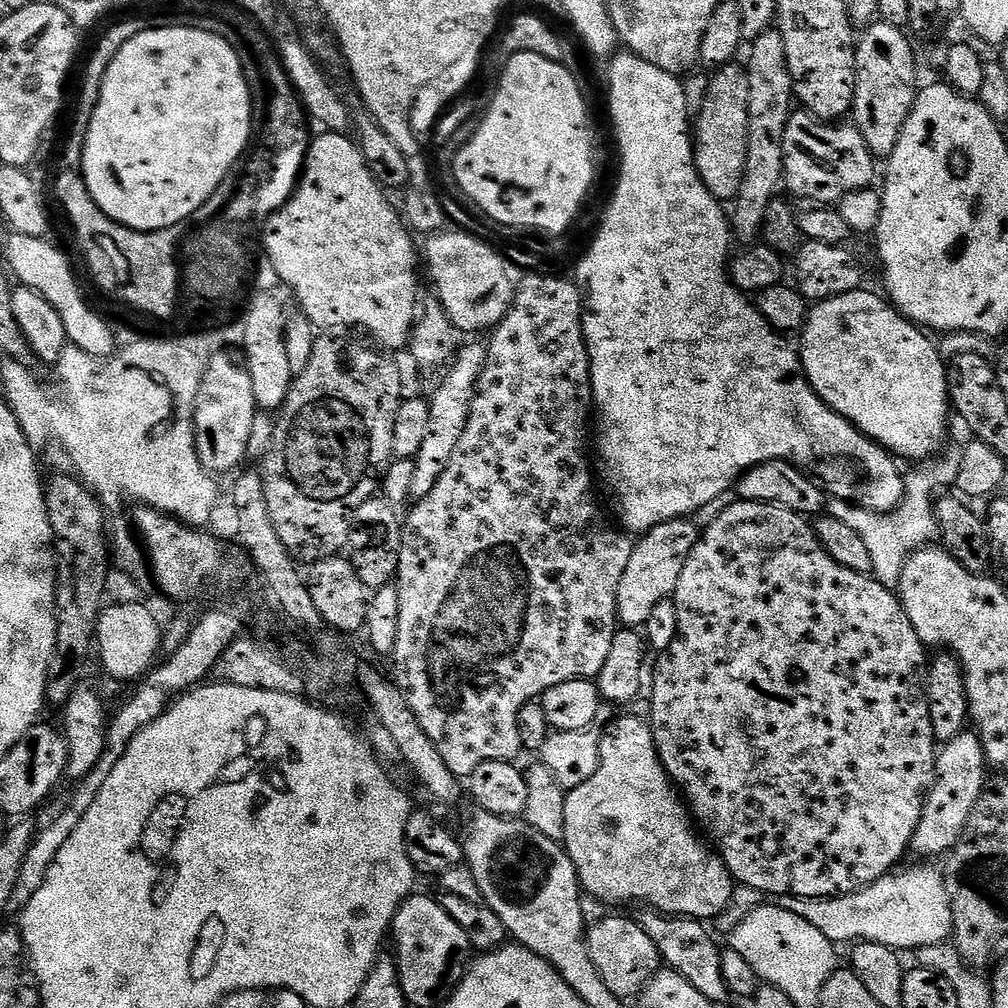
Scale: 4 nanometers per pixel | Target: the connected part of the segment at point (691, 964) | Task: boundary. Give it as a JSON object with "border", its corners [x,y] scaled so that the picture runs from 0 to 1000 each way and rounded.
{"border":[[[642,904],[641,908],[633,913],[638,924],[644,926],[648,935],[655,941],[658,955],[666,963],[685,974],[698,989],[707,994],[713,994],[724,988],[721,974],[717,970],[716,940],[702,930],[697,916],[682,911],[663,911],[658,906]]]}

